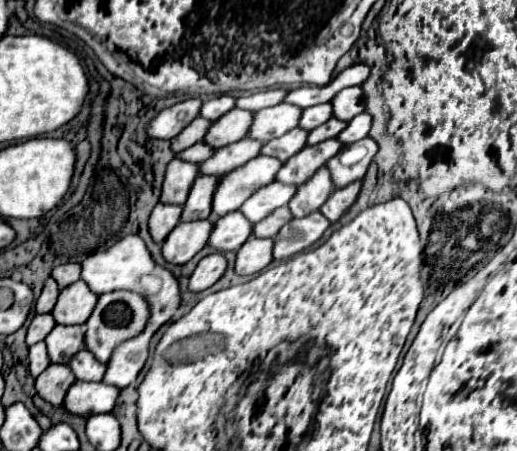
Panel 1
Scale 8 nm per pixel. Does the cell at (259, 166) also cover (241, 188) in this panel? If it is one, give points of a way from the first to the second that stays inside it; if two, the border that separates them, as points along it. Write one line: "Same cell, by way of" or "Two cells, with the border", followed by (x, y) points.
Same cell, by way of (250, 177)

